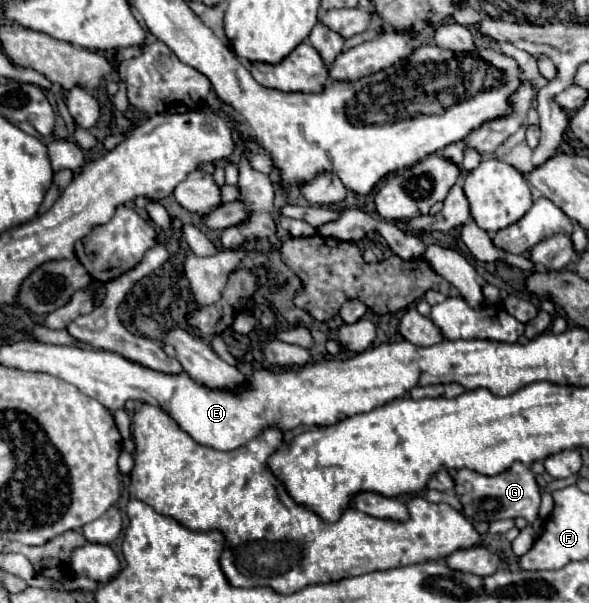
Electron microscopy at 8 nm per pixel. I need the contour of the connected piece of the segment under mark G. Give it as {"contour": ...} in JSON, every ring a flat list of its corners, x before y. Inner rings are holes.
{"contour":[[519,461,495,477,479,475,469,469,459,469,453,475,453,479,455,479,455,493,463,503,463,513,471,521,489,521,491,523,497,519,525,517,529,523,533,523,537,519,541,491,539,491,539,485,537,485,531,469]]}

